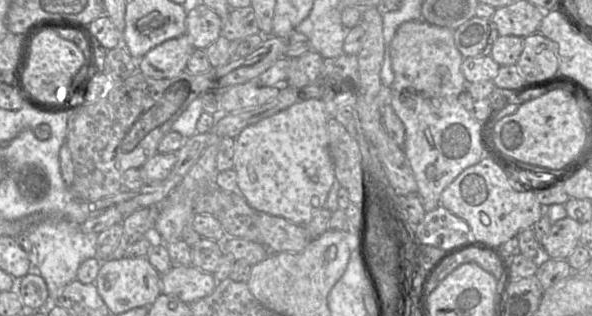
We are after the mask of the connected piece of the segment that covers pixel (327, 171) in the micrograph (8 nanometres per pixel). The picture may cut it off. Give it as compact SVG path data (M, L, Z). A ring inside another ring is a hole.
M321 99L299 101L243 129L235 139L237 192L260 213L304 226L324 208L335 182L327 121Z

